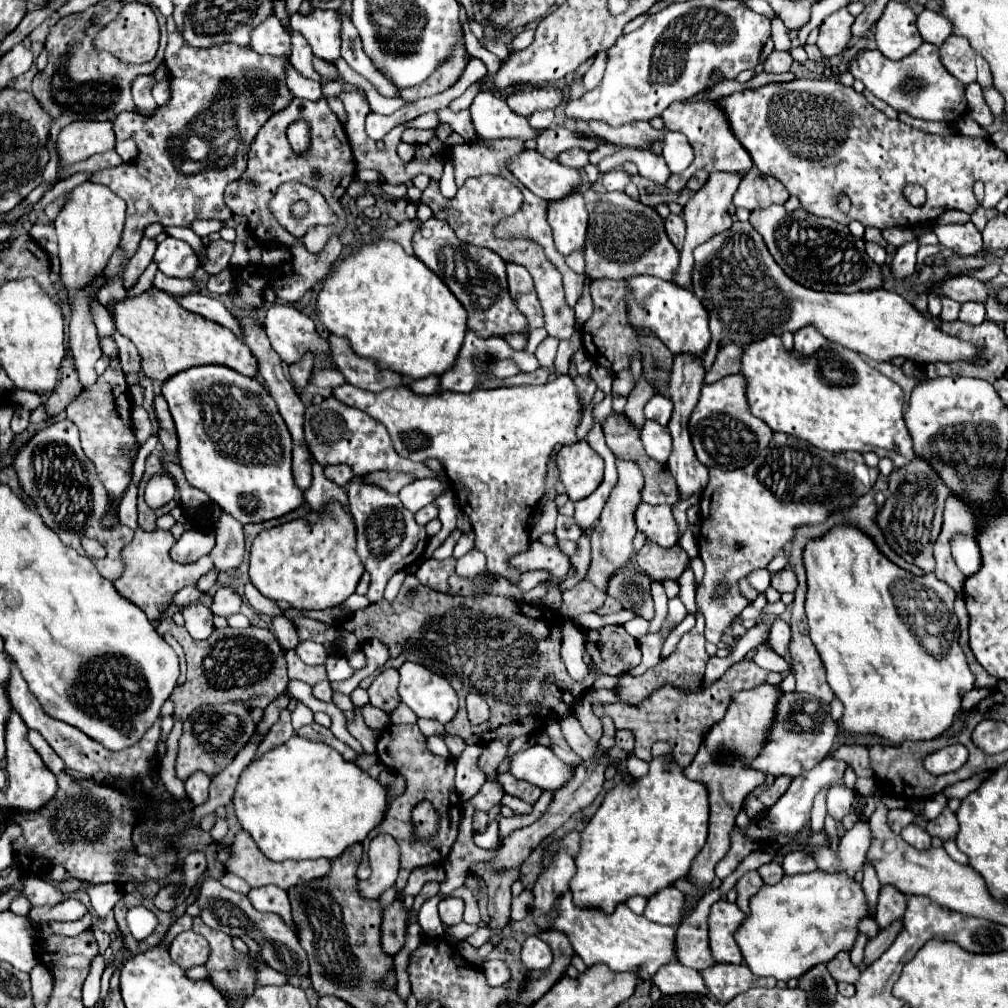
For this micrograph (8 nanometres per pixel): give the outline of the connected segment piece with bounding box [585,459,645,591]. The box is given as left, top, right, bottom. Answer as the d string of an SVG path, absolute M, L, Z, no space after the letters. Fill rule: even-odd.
M617 459L617 485L613 487L603 513L599 517L597 527L591 533L591 551L593 551L593 559L591 559L591 567L585 575L585 579L591 579L591 583L595 583L595 587L599 587L601 591L607 591L607 583L609 579L615 575L617 569L625 567L631 559L633 553L633 537L637 533L635 527L635 511L641 505L641 489L643 489L643 473L637 467L637 463L633 461L623 461Z

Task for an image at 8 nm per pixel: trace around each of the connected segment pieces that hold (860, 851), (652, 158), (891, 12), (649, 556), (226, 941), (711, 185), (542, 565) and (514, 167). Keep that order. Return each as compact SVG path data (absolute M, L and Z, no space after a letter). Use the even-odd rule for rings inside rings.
M857 821L853 829L849 829L841 841L837 855L831 847L821 847L815 851L815 859L819 869L823 871L847 871L851 877L863 867L865 853L871 845L871 827L867 821Z
M619 149L617 153L601 159L597 163L597 167L599 167L599 173L607 173L611 169L621 167L627 161L635 163L639 173L645 179L649 179L649 181L653 181L657 185L665 185L669 175L671 175L669 167L667 167L667 163L665 163L665 159L661 155L655 155L651 151L639 151L639 149L637 151L635 149Z
M889 1L881 19L875 25L877 49L899 61L923 45L923 37L917 31L917 15L899 1Z
M645 541L645 545L635 555L637 565L651 579L673 579L677 581L681 573L691 565L691 557L681 549L681 545L663 549L655 541Z
M195 917L193 931L203 935L211 945L211 957L207 961L211 983L223 993L253 993L257 973L253 967L249 967L251 959L233 949L231 937L223 931L207 927L201 917Z
M715 173L709 177L709 181L705 183L705 187L701 187L685 205L685 211L683 211L683 217L685 217L685 223L687 223L687 237L685 237L685 243L683 243L683 249L681 249L681 263L677 267L677 273L675 277L671 279L675 285L679 287L685 287L689 289L691 287L691 271L693 271L693 249L703 245L705 241L709 241L711 237L715 237L717 233L723 233L731 227L731 217L727 213L727 207L731 205L731 199L733 199L733 193L737 191L739 187L739 181L741 179L735 179L735 175L727 175L727 173Z
M531 541L529 549L525 553L511 557L509 563L511 563L511 567L515 567L521 573L543 569L543 571L551 573L551 577L555 577L555 579L563 579L571 569L569 557L563 555L559 547L545 547L539 541Z
M523 151L509 163L511 173L537 197L545 201L559 201L581 191L581 173L543 159L537 151Z

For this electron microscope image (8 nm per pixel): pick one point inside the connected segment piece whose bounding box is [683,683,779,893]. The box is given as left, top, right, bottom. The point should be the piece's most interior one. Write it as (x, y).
(740, 735)

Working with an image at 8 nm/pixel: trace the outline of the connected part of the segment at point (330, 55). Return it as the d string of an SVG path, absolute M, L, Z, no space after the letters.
M315 9L309 17L291 15L293 31L299 31L313 49L317 59L335 63L341 49L341 19L335 11Z

